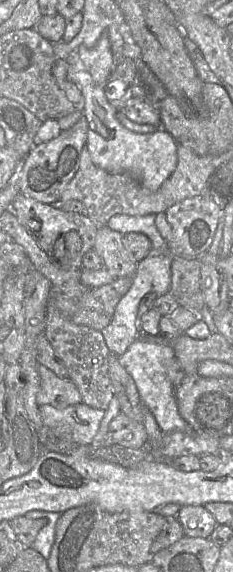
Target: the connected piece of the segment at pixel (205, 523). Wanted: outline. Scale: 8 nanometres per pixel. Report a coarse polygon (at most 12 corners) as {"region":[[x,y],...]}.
{"region":[[182,506],[185,536],[209,539],[217,522],[204,506]]}

